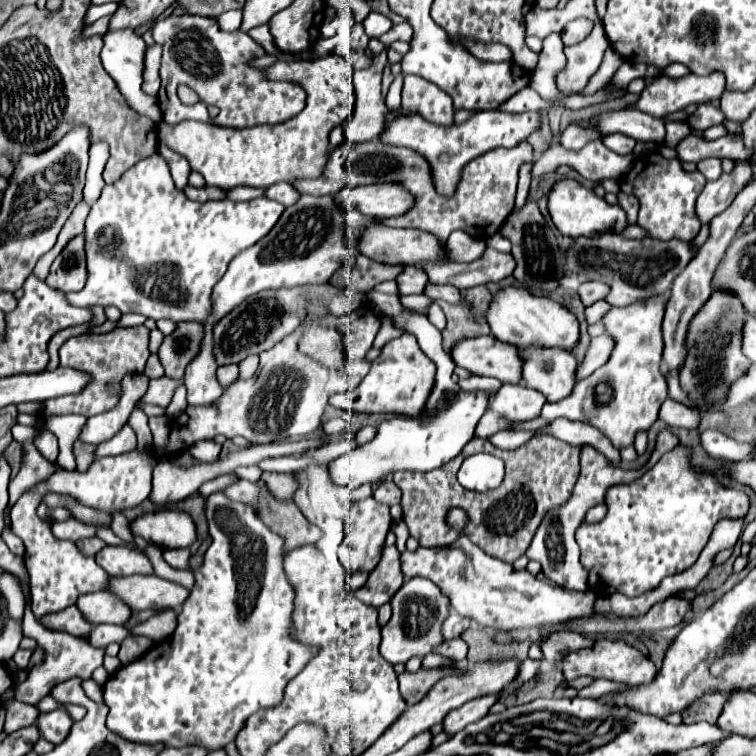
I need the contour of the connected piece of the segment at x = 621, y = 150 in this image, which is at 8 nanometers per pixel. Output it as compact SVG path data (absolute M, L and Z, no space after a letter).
M613 133L613 135L607 135L605 139L603 139L603 143L611 149L611 151L615 151L615 153L619 153L619 155L629 155L629 153L633 153L633 147L635 147L635 139L633 137L627 137L627 135L623 135L623 133Z

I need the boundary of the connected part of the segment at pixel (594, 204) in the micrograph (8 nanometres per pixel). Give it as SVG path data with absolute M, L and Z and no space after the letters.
M571 179L559 181L553 187L553 191L549 193L549 213L551 213L551 219L553 219L555 227L559 229L559 233L567 235L571 239L595 237L595 235L601 235L607 231L621 235L625 231L625 227L629 227L627 215L619 205L609 205L603 197L597 197L591 189L585 189L577 181L571 181Z

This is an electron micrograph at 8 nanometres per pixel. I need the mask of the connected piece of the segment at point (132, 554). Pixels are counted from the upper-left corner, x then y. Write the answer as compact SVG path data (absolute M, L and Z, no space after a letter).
M103 547L97 553L99 565L111 573L111 577L129 577L129 575L151 575L153 565L149 557L141 551L129 549L129 547Z

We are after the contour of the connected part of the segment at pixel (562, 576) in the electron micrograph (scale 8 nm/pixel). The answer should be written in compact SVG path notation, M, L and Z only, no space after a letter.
M665 429L659 433L657 437L657 449L653 451L653 457L649 461L649 465L643 469L643 471L625 471L621 467L615 467L611 465L599 451L595 451L593 447L583 447L581 449L581 475L577 479L577 485L575 485L575 491L571 495L571 501L567 505L563 505L563 509L553 509L553 513L549 513L545 519L543 519L543 525L539 525L535 537L533 537L533 543L529 545L527 549L527 557L533 559L533 561L539 561L541 567L543 567L543 575L553 581L557 587L563 587L563 589L571 589L571 591L587 591L587 571L581 567L579 563L579 545L575 541L575 531L577 527L583 523L587 511L599 503L603 503L605 499L605 493L609 487L617 485L617 483L631 483L635 481L637 477L641 477L647 469L651 469L655 465L655 461L671 451L675 445L677 445L677 437Z

